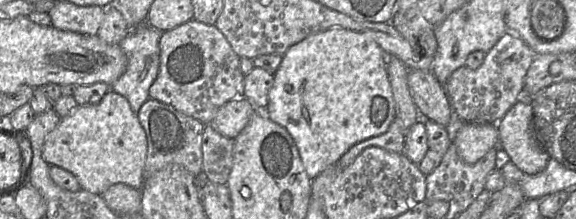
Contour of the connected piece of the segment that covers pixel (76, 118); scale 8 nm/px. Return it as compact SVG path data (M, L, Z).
M110 89L102 100L94 105L79 106L61 118L57 126L46 136L42 157L49 165L55 165L72 173L81 189L101 195L110 186L123 183L135 189L142 188L145 180L144 166L147 156L147 138L138 116L128 100Z

